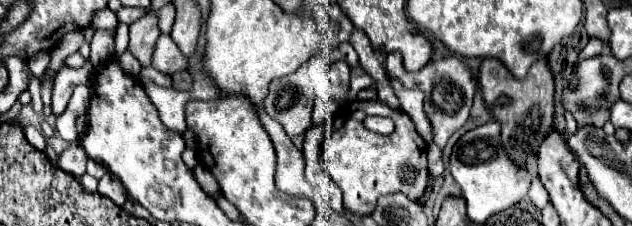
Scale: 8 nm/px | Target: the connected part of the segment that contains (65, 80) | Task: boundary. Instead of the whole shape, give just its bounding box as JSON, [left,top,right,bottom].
[51,60,95,114]

